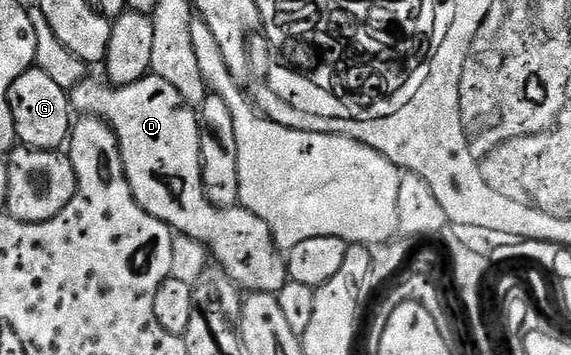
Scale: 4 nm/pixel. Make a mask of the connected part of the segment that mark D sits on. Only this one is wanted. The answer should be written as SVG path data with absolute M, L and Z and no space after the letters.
M153 74L123 88L101 83L90 88L91 109L118 136L124 174L135 202L177 235L196 238L196 242L207 245L217 267L223 268L239 289L247 293L278 293L288 279L286 261L264 218L256 218L256 214L241 206L218 208L206 197L200 162L200 116L182 99L180 90Z

